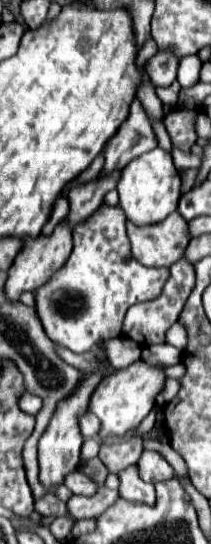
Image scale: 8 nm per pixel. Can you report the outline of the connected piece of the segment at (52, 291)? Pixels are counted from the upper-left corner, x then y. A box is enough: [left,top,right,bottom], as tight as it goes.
[35,206,169,352]

